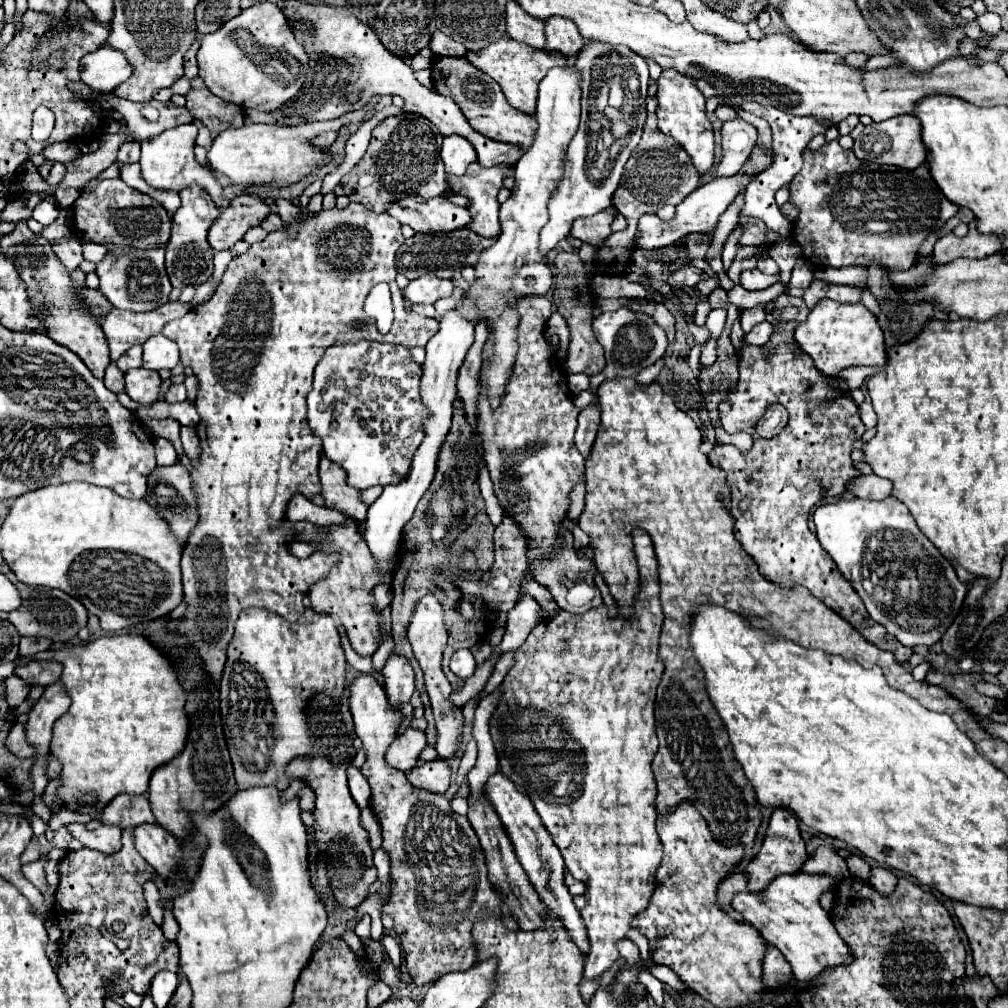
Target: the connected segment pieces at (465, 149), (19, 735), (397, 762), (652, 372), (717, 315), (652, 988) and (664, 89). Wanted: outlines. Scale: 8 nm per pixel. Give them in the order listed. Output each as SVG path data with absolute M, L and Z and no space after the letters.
M445 136L441 146L441 160L447 174L461 176L465 174L465 168L477 160L477 152L471 148L469 140L463 140L463 136Z
M19 722L11 728L5 744L11 750L11 754L15 754L19 758L31 758L33 756L33 748L25 742L25 728Z
M409 726L403 736L395 738L393 744L387 748L385 760L389 766L397 770L411 770L413 766L417 766L417 756L425 746L427 746L425 732Z
M659 358L659 362L655 362L655 364L647 366L647 368L637 376L637 380L639 380L641 384L647 384L647 382L651 382L651 380L655 380L655 378L659 376L661 368L663 368L663 358Z
M717 308L717 310L711 310L711 314L707 316L705 326L709 328L713 340L717 340L719 334L721 334L721 330L723 330L723 326L721 326L721 318L725 318L725 314L727 314L727 308Z
M648 970L641 972L638 976L639 982L642 983L651 997L654 999L659 1007L663 1007L664 1002L664 988L657 978L655 978Z
M663 70L657 84L659 84L659 90L657 90L659 130L663 134L673 136L685 148L685 152L691 156L695 170L701 176L711 172L711 168L715 166L715 160L713 160L715 158L715 154L713 154L713 124L705 112L705 96L697 90L697 86L693 84L691 78L679 76L679 72Z

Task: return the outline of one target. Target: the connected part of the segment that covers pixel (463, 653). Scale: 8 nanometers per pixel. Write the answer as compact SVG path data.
M459 650L453 654L451 672L463 680L475 672L475 658L473 658L471 650Z

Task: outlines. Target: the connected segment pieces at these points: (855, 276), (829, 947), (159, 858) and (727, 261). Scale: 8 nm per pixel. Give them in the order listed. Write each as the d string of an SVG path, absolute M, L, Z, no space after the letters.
M855 266L855 268L821 268L815 272L815 278L823 278L825 282L835 282L835 284L851 284L855 288L861 288L867 278L867 268Z
M803 872L779 874L763 892L733 894L731 906L741 912L745 922L755 926L769 944L775 944L781 950L793 968L795 980L807 982L827 966L847 964L851 960L851 952L837 934L829 912L819 906L819 896L833 886L835 880L829 876L811 876Z
M139 824L135 826L135 848L137 852L163 876L171 876L181 860L179 840L163 830L159 824Z
M737 226L728 236L724 244L721 259L725 272L727 271L732 261L734 260L734 257L737 253L738 239L741 237L741 235L742 235L742 228L740 226Z

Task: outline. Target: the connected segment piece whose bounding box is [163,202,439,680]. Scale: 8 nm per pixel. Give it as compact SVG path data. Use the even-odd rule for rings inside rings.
M357 202L317 214L301 208L299 220L283 224L277 232L269 232L263 242L251 244L245 254L231 260L209 302L163 328L163 334L179 346L181 362L191 366L199 380L195 408L201 418L195 428L201 440L201 462L193 464L195 470L191 474L199 504L199 524L187 538L181 558L183 588L189 608L185 612L187 620L179 624L177 630L189 636L213 680L221 680L225 650L243 608L261 606L295 622L305 610L303 596L309 586L323 578L335 562L335 556L323 556L319 552L305 560L291 556L287 550L293 542L293 526L285 518L285 506L295 492L307 498L321 492L317 476L321 440L315 438L307 424L305 398L311 392L313 370L323 352L337 342L357 342L363 338L403 344L407 348L425 346L439 328L439 322L433 318L405 312L401 290L395 284L395 252L403 240L399 220L389 214L377 214ZM291 224L297 226L297 238L289 238ZM379 282L389 284L395 308L395 324L387 334L369 328L363 312L369 290ZM355 322L363 326L355 328Z

